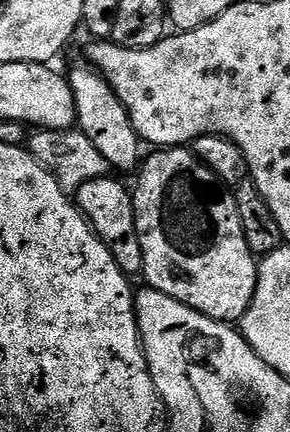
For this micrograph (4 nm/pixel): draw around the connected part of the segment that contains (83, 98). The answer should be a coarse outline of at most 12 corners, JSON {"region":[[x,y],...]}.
{"region":[[85,61],[67,71],[76,126],[114,172],[143,140],[115,89]]}

